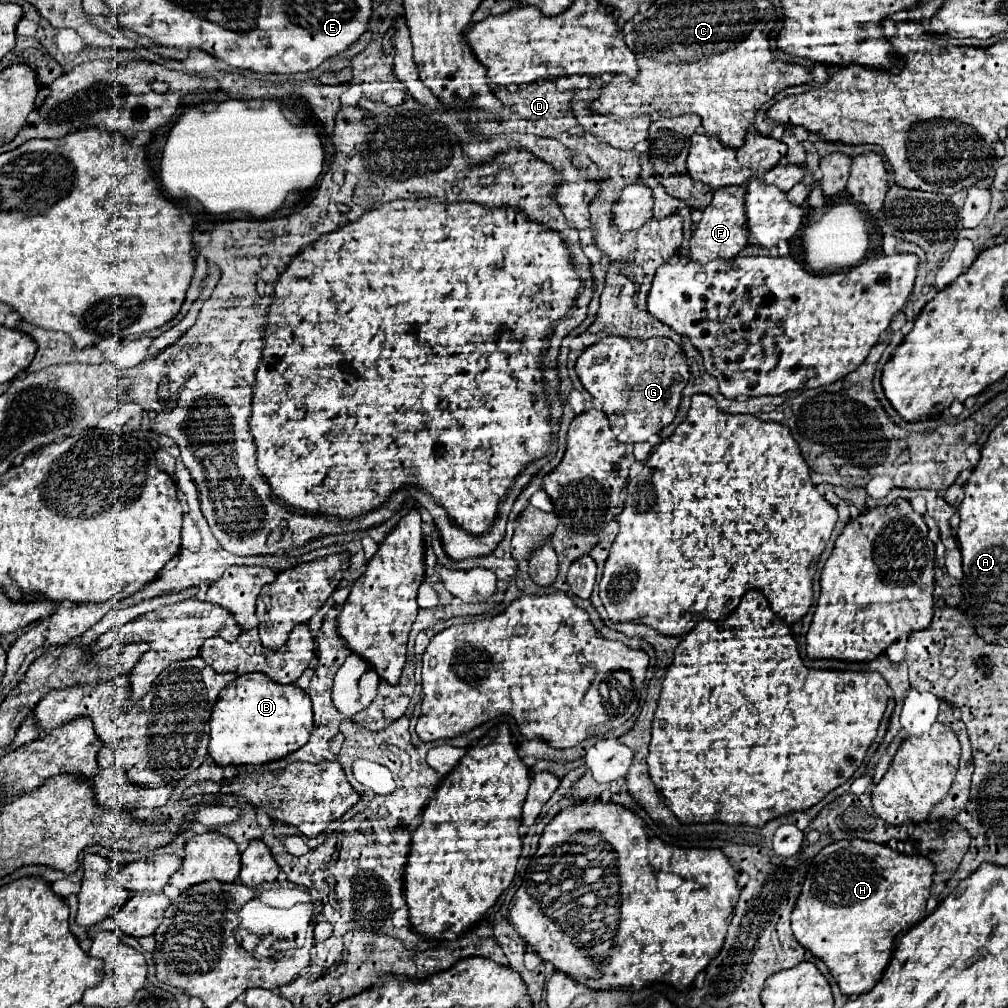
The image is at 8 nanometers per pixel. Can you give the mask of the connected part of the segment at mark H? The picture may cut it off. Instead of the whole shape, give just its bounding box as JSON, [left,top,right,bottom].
[792,840,932,994]

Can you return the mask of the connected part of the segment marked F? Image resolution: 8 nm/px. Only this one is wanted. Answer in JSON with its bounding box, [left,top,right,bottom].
[690,186,748,264]

